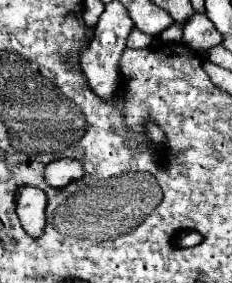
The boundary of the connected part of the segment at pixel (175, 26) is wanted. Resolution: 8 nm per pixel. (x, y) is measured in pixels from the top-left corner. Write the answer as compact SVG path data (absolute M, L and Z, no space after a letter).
M173 22L167 32L163 32L163 42L181 42L183 36L183 26L179 22Z

